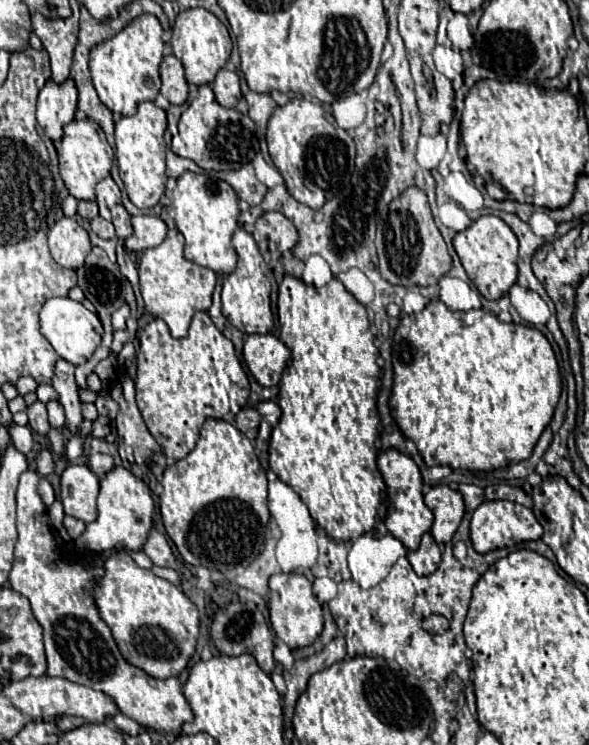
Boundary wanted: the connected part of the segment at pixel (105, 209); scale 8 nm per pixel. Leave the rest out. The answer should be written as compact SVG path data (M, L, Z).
M107 177L97 185L96 202L99 215L103 219L112 219L111 207L121 203L121 191L112 177Z

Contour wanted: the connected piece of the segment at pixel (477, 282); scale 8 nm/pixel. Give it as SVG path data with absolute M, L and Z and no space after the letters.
M495 215L479 217L465 233L457 233L453 245L471 283L485 299L497 301L509 293L511 285L517 281L517 237L505 221Z

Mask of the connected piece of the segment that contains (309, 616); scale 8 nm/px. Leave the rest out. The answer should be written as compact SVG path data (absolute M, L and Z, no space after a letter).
M279 573L269 579L269 621L275 635L289 645L289 649L299 649L313 645L323 631L323 609L313 595L311 581L297 573Z

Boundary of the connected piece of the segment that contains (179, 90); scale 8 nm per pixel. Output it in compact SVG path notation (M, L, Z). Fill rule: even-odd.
M167 55L161 61L161 95L171 103L171 105L183 105L189 101L187 93L187 81L185 81L185 69L177 57Z

